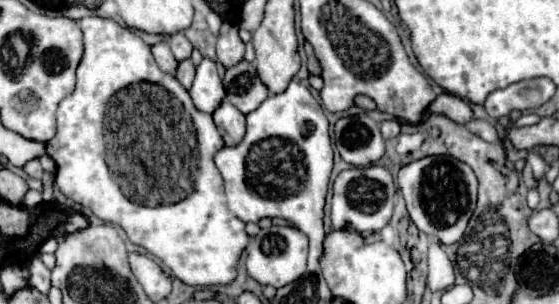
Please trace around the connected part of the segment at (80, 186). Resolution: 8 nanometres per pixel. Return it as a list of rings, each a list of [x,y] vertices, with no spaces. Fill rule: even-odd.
[[[99,16],[81,18],[79,26],[85,38],[85,54],[77,68],[77,86],[71,96],[59,102],[57,134],[47,142],[47,154],[57,164],[57,174],[55,174],[57,188],[67,198],[89,208],[101,220],[121,226],[133,244],[157,256],[181,282],[189,286],[231,284],[237,276],[237,264],[239,264],[241,252],[247,246],[249,236],[245,234],[245,222],[239,220],[237,216],[231,216],[223,200],[223,178],[219,176],[219,170],[215,168],[213,158],[225,144],[215,128],[213,118],[199,112],[193,106],[189,92],[179,84],[179,80],[173,74],[159,70],[151,54],[151,48],[133,30],[123,28],[117,22],[105,20]],[[109,112],[111,112],[111,120],[117,118],[115,138],[105,138],[105,132],[107,132],[105,118],[109,120]],[[187,114],[191,116],[191,122],[193,122],[191,140],[189,140],[189,116]],[[139,170],[143,172],[141,178],[137,178]],[[147,180],[149,180],[149,188],[145,188],[145,192],[149,192],[151,196],[149,200],[143,200],[145,198],[143,182]]]

